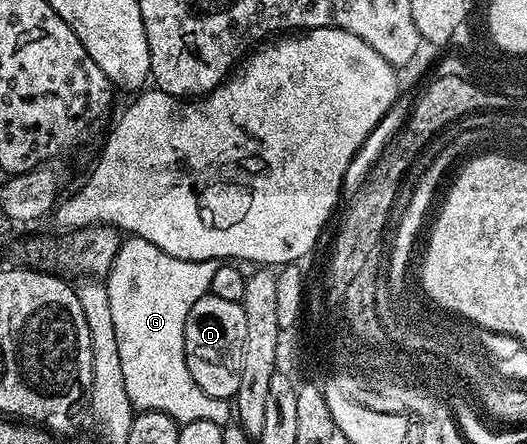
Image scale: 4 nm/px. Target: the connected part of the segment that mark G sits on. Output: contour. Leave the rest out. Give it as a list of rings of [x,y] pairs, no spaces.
[[[128,236],[121,241],[116,263],[106,275],[106,285],[110,313],[114,316],[114,332],[118,336],[118,356],[122,360],[122,372],[126,375],[126,396],[130,396],[133,411],[162,412],[177,424],[210,420],[210,424],[223,428],[233,421],[234,410],[229,399],[206,396],[206,392],[198,388],[194,376],[190,376],[190,368],[186,368],[184,351],[186,316],[190,316],[190,308],[194,308],[194,304],[211,291],[214,272],[218,272],[220,265],[215,258],[182,260],[178,256],[170,256],[170,252],[162,252],[162,248],[150,244],[150,240]]]

